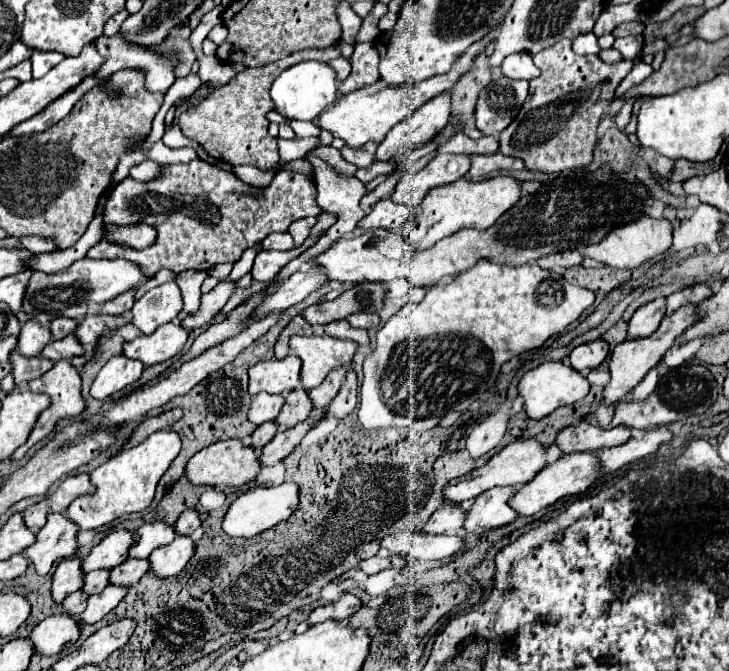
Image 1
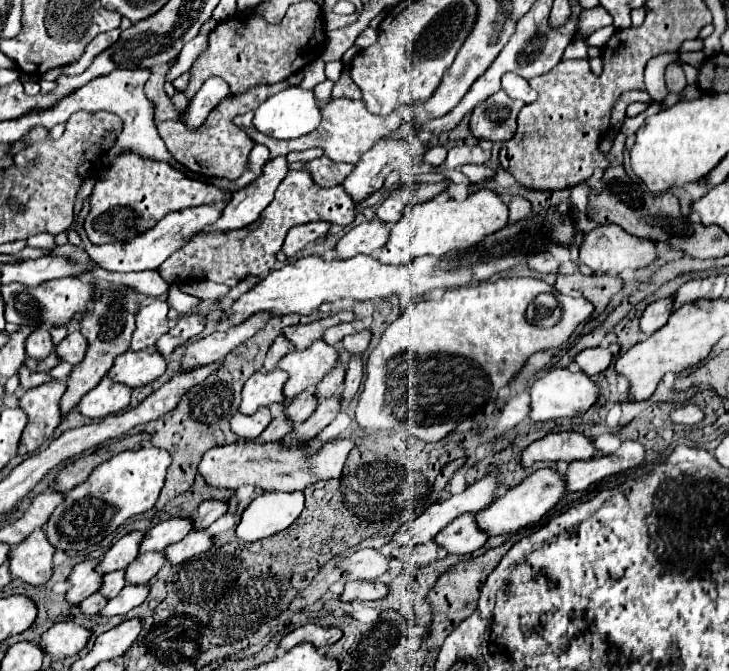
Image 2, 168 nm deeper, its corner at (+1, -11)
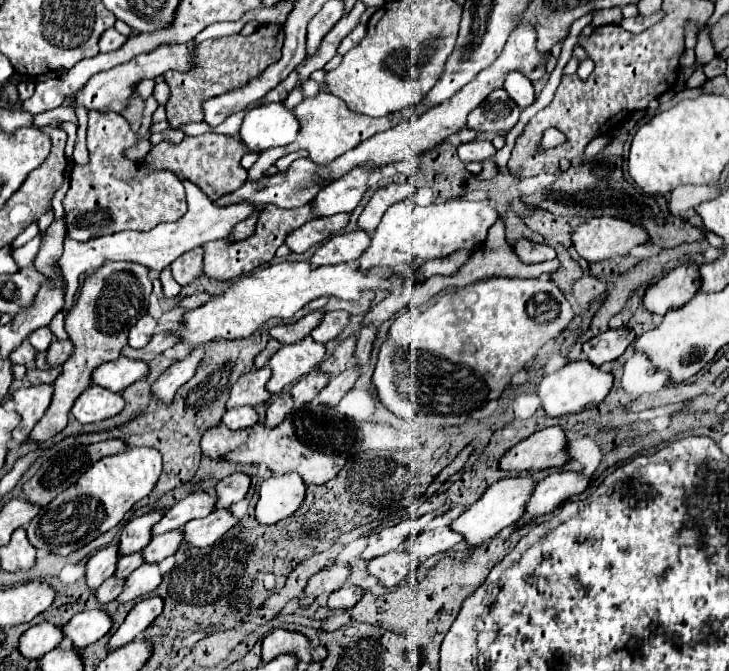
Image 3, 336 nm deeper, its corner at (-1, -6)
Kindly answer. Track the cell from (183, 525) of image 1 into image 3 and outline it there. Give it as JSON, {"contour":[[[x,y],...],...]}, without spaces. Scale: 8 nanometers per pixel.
{"contour":[[[233,474],[223,478],[217,486],[215,486],[215,494],[217,494],[217,506],[215,508],[225,508],[229,510],[231,504],[239,502],[245,498],[247,490],[249,490],[249,476],[245,474]]]}

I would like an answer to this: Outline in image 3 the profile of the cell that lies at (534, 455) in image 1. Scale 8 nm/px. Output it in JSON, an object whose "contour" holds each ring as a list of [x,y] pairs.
{"contour":[[[443,506],[443,508],[435,510],[435,512],[423,514],[421,518],[409,518],[409,520],[399,522],[397,526],[385,528],[385,530],[379,532],[379,534],[373,534],[373,536],[369,538],[369,546],[365,548],[365,552],[361,554],[361,558],[371,560],[371,558],[375,558],[375,556],[381,556],[381,554],[387,554],[387,552],[391,552],[391,550],[397,550],[397,548],[401,546],[401,542],[405,542],[411,534],[423,532],[429,522],[433,522],[433,520],[439,518],[439,516],[443,516],[447,510],[449,510],[449,506]]]}

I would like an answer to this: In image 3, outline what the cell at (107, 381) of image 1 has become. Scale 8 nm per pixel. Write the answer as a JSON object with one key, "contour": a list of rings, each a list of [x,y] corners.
{"contour":[[[89,386],[73,404],[71,412],[81,424],[99,422],[119,414],[125,408],[121,394],[105,390],[101,386]]]}

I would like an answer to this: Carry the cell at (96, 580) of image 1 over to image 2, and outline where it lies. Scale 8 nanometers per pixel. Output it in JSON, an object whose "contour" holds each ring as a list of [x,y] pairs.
{"contour":[[[113,571],[113,573],[107,573],[103,577],[103,587],[101,587],[101,593],[107,595],[109,599],[119,595],[119,591],[125,587],[125,571]]]}

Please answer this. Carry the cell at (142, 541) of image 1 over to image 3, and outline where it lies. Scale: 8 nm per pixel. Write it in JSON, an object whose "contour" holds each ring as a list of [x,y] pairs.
{"contour":[[[197,490],[197,492],[189,494],[187,498],[177,502],[171,510],[167,510],[167,514],[153,526],[151,536],[159,536],[159,534],[165,534],[171,530],[181,530],[189,520],[205,518],[209,512],[213,512],[215,502],[217,502],[217,498],[211,492]]]}

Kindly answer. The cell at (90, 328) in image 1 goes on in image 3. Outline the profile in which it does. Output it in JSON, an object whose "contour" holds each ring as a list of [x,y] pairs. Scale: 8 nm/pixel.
{"contour":[[[67,338],[67,340],[53,340],[49,350],[47,350],[47,362],[51,366],[61,366],[69,354],[73,352],[73,342]]]}

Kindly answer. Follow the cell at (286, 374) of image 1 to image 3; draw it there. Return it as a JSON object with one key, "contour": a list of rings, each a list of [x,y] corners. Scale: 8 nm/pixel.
{"contour":[[[269,366],[259,368],[259,370],[251,370],[247,374],[243,374],[231,388],[231,398],[227,402],[229,408],[239,408],[239,406],[257,406],[267,402],[269,390],[267,390],[267,382],[269,382]]]}

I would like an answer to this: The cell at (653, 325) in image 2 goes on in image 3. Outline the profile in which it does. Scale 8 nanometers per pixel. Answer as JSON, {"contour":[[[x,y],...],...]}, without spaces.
{"contour":[[[693,262],[681,264],[663,276],[657,284],[647,288],[643,306],[655,316],[665,316],[669,310],[677,310],[689,302],[695,296],[699,284],[699,266]]]}

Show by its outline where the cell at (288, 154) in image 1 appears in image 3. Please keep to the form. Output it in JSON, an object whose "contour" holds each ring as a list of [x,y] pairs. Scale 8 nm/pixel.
{"contour":[[[183,180],[185,192],[187,192],[187,204],[189,210],[185,216],[181,216],[175,222],[169,224],[159,224],[149,232],[135,232],[135,230],[127,230],[127,232],[117,232],[111,236],[101,236],[101,238],[91,238],[89,242],[73,242],[73,238],[65,238],[65,250],[63,256],[59,258],[59,274],[65,282],[65,308],[69,310],[75,302],[75,294],[79,290],[79,276],[101,268],[105,262],[119,262],[119,260],[127,260],[127,262],[137,262],[147,266],[149,270],[161,272],[163,268],[171,266],[173,260],[177,260],[181,254],[203,246],[205,242],[211,240],[219,240],[219,238],[227,238],[229,230],[233,230],[233,226],[237,222],[243,222],[245,218],[249,218],[249,214],[253,214],[253,210],[257,210],[257,206],[253,206],[251,202],[237,202],[233,206],[225,206],[225,208],[215,208],[209,200],[209,196],[205,196],[203,190],[199,190],[199,186],[195,186],[189,180]]]}

